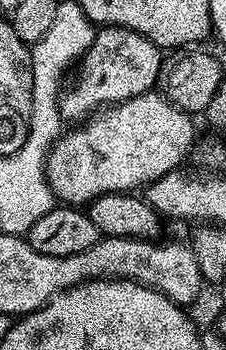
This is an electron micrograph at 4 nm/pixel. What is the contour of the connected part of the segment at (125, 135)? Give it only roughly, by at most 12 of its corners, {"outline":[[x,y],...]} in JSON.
{"outline":[[135,95],[62,132],[54,198],[85,207],[184,162],[190,114]]}

